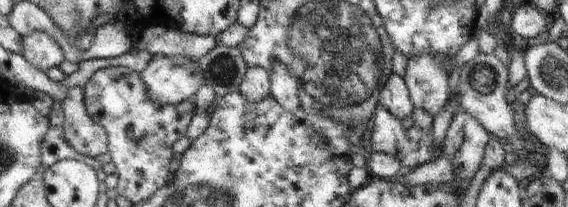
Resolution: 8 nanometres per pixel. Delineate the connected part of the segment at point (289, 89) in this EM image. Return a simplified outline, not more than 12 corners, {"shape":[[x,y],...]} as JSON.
{"shape":[[275,63],[271,94],[289,113],[302,108],[301,79]]}

